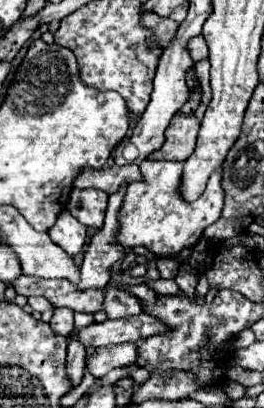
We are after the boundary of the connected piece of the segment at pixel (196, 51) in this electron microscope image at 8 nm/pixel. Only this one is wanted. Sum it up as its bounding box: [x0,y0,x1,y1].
[186,35,208,61]

